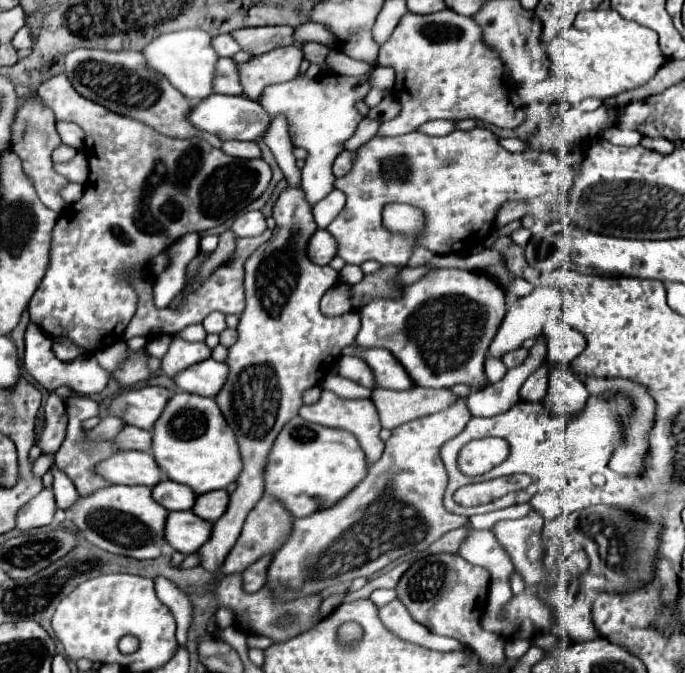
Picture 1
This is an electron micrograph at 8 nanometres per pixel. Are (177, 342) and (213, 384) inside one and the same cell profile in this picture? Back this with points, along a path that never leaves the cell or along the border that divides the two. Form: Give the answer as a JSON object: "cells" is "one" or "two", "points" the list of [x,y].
{"cells":"two","points":[[171,380],[176,373],[186,370],[196,363],[201,363],[211,356]]}

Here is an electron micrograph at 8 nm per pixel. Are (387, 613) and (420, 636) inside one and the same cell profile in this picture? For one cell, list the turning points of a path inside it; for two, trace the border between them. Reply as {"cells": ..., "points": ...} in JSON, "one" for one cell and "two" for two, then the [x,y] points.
{"cells":"one","points":[[391,620]]}

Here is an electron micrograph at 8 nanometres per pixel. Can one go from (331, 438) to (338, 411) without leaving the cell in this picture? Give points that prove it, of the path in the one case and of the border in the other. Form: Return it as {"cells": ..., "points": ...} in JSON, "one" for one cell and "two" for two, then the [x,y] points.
{"cells":"two","points":[[298,415],[306,419],[306,421],[317,423],[322,425],[322,427],[343,429],[348,431],[348,433],[352,433],[358,440],[366,458]]}

